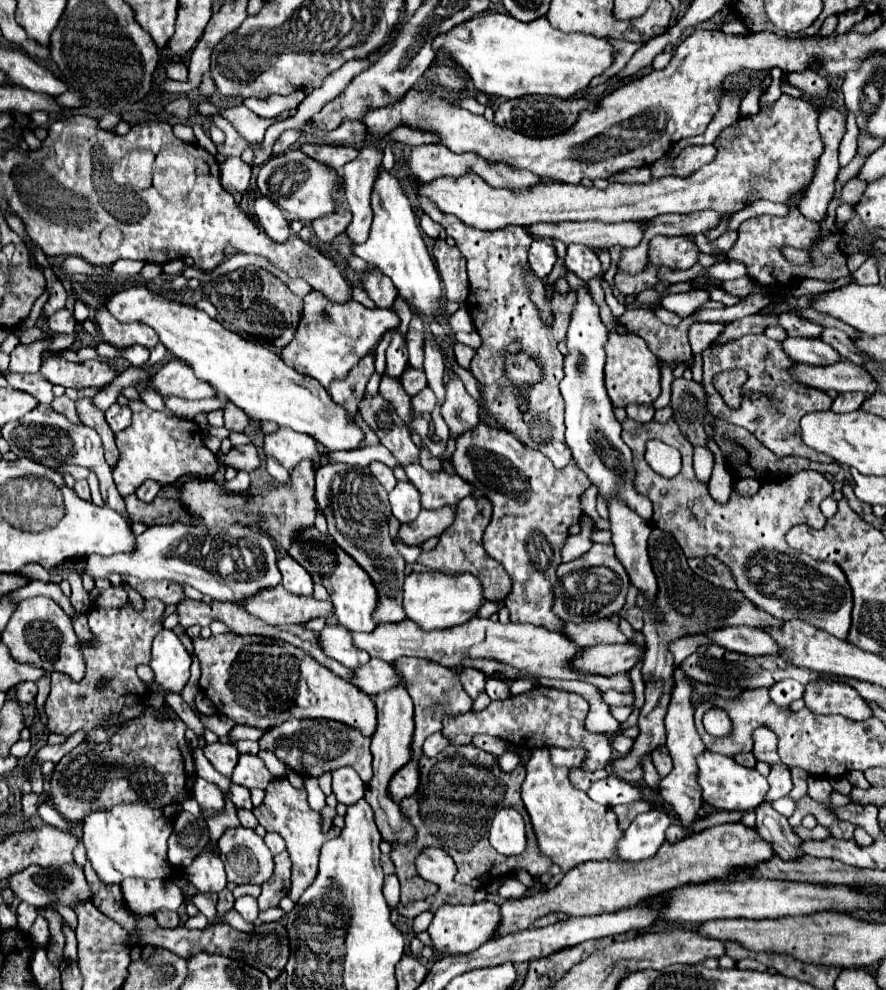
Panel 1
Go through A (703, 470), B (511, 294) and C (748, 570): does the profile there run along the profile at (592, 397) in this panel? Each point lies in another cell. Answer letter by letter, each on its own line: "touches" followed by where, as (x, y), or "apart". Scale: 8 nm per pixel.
A: apart
B: touches (563, 411)
C: touches (635, 472)

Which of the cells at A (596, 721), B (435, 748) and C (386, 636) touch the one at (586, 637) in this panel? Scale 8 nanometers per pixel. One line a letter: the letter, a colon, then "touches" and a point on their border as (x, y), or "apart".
A: apart
B: apart
C: touches (572, 640)

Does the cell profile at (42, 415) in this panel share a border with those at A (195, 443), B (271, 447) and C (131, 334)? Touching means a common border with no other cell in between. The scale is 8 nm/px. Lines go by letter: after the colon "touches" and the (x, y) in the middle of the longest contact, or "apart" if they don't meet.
A: touches (115, 483)
B: apart
C: apart

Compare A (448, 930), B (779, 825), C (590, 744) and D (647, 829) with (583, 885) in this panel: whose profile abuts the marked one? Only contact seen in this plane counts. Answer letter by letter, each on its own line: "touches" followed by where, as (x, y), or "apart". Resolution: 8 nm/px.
A: touches (498, 922)
B: touches (765, 840)
C: apart
D: touches (642, 859)

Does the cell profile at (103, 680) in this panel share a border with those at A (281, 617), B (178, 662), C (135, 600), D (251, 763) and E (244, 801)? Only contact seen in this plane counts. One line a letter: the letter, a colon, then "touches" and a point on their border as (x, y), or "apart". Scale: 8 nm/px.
A: apart
B: touches (151, 645)
C: touches (135, 609)
D: apart
E: apart

